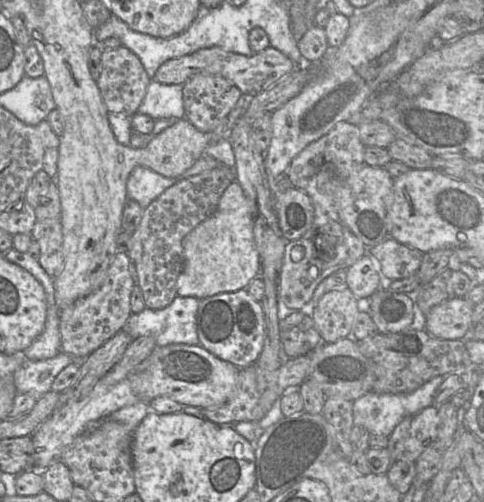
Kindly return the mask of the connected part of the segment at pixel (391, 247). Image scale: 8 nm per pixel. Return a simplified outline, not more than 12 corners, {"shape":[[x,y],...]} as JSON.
{"shape":[[390,236],[369,248],[383,280],[417,273],[424,253]]}

